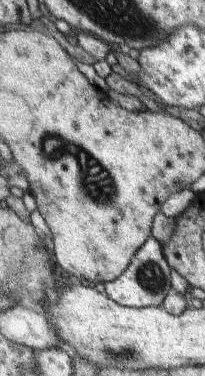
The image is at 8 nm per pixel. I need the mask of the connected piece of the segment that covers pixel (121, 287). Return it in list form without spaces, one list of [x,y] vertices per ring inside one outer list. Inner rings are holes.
[[[151,236],[146,243],[134,253],[133,259],[127,265],[126,271],[113,281],[105,282],[104,289],[115,303],[132,308],[146,308],[147,306],[161,306],[162,301],[169,295],[169,270],[162,248]]]

